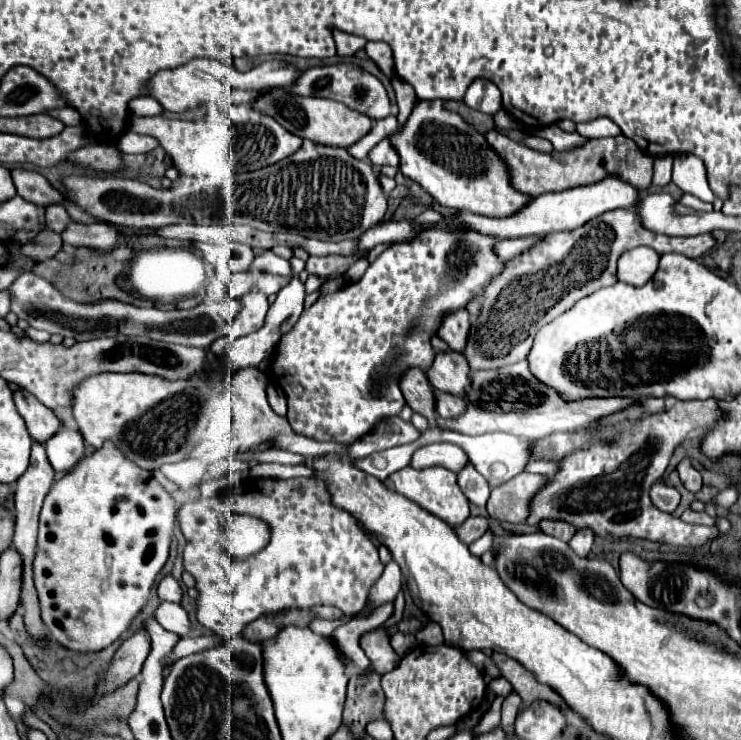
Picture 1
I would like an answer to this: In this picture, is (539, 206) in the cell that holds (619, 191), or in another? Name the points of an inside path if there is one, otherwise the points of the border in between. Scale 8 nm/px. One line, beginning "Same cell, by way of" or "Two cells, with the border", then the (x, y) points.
Same cell, by way of (551, 207)

